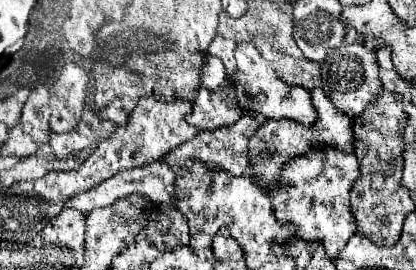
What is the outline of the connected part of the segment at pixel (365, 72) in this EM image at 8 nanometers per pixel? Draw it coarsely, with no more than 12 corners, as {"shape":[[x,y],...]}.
{"shape":[[376,50],[328,52],[322,90],[352,118],[382,92]]}

